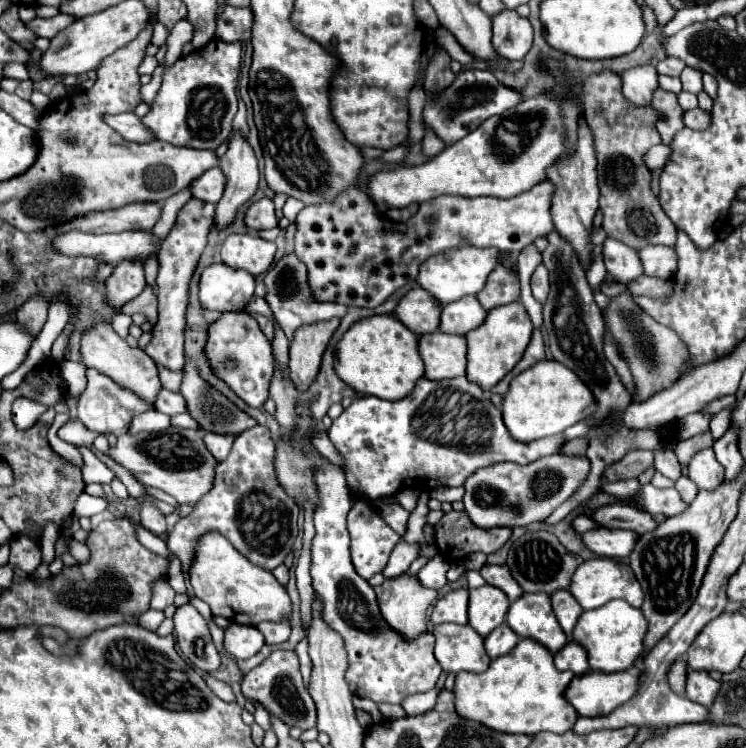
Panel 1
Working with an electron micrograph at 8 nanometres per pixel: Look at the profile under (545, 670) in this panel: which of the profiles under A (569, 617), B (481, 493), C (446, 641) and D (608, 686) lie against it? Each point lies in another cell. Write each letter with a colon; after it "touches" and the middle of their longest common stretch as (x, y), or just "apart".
A: apart
B: apart
C: touches (475, 671)
D: touches (568, 700)

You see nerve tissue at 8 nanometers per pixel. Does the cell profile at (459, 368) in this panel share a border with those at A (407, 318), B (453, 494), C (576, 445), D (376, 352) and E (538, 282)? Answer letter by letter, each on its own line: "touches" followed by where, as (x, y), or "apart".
A: touches (428, 333)
B: apart
C: apart
D: touches (420, 356)
E: apart

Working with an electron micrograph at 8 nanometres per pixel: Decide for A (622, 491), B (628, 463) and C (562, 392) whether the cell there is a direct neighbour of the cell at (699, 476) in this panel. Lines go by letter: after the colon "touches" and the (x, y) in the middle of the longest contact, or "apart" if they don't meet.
A: apart
B: apart
C: apart

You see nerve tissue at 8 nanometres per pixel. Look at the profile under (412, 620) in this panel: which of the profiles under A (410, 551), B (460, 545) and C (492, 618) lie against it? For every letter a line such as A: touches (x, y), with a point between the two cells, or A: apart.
A: touches (397, 577)
B: apart
C: apart

